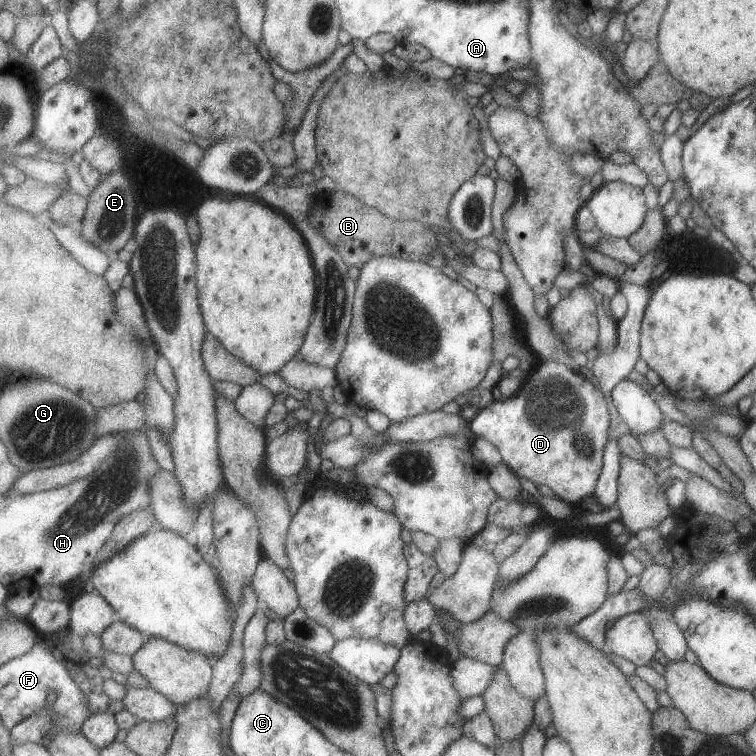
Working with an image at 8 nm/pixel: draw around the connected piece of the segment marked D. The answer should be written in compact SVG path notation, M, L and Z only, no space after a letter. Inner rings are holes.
M543 360L531 367L523 377L519 391L511 398L496 400L480 409L470 424L475 437L487 438L499 448L502 462L517 477L525 478L534 485L545 484L554 492L555 497L568 504L575 504L592 496L601 472L602 452L607 441L610 419L603 397L602 392L592 386L580 372L553 360Z

